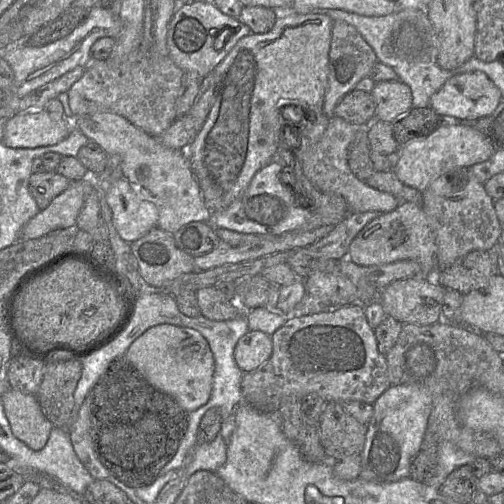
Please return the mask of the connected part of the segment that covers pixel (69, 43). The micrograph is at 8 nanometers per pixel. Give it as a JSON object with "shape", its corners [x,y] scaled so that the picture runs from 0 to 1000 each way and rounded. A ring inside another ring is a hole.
{"shape":[[[200,10],[183,14],[171,38],[133,71],[121,71],[121,58],[105,52],[103,42],[83,48],[62,67],[52,77],[52,91],[20,91],[2,101],[28,145],[26,169],[12,188],[44,194],[141,139],[169,133],[179,121],[183,89],[198,75],[230,77],[242,58],[222,18],[208,18]]]}

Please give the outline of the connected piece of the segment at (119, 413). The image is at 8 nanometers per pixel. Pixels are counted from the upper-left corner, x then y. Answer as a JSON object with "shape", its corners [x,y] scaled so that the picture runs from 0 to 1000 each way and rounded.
{"shape":[[[250,704],[214,722],[173,784],[183,782],[187,823],[187,891],[204,923],[258,968],[302,960],[325,938],[327,925],[349,903],[373,849],[373,817],[333,780],[298,762]]]}

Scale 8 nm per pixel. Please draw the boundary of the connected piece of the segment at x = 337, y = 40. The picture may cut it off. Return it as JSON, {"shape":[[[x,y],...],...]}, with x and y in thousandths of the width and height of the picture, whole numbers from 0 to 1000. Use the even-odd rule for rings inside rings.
{"shape":[[[663,40],[653,99],[653,147],[645,183],[641,222],[651,234],[665,232],[663,220],[679,194],[722,155],[734,151],[736,137],[750,123],[740,97],[698,50]]]}

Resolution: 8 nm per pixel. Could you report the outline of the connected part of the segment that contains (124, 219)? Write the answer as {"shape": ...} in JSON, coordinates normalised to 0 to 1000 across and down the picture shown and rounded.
{"shape":[[[246,351],[218,365],[210,399],[236,468],[262,482],[312,450],[313,415],[284,393],[276,375]]]}

